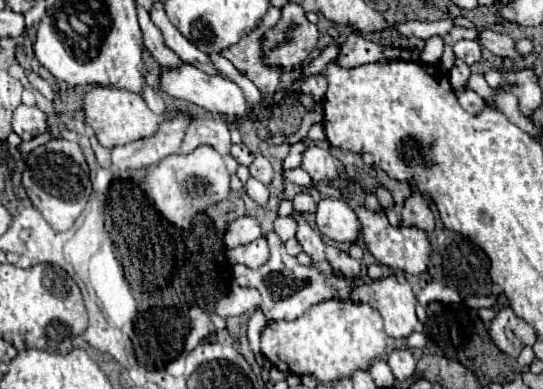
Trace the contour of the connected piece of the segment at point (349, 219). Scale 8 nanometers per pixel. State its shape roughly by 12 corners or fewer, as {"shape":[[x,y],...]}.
{"shape":[[322,199],[316,209],[320,233],[354,243],[356,213],[342,199]]}

